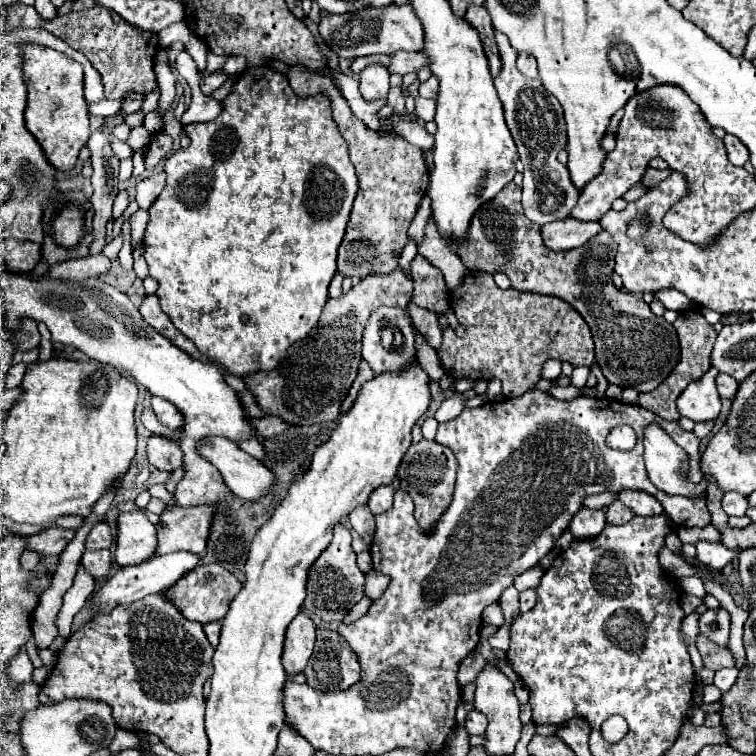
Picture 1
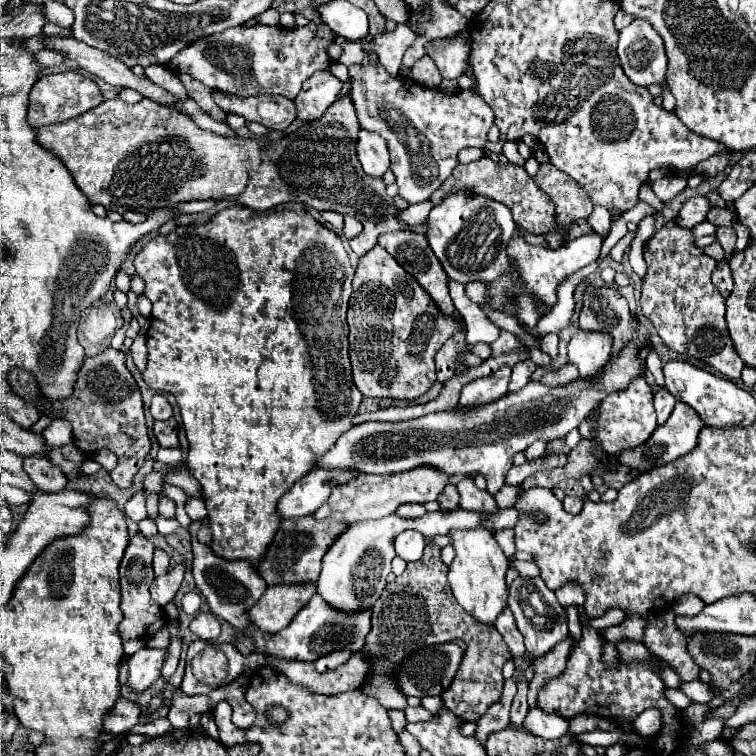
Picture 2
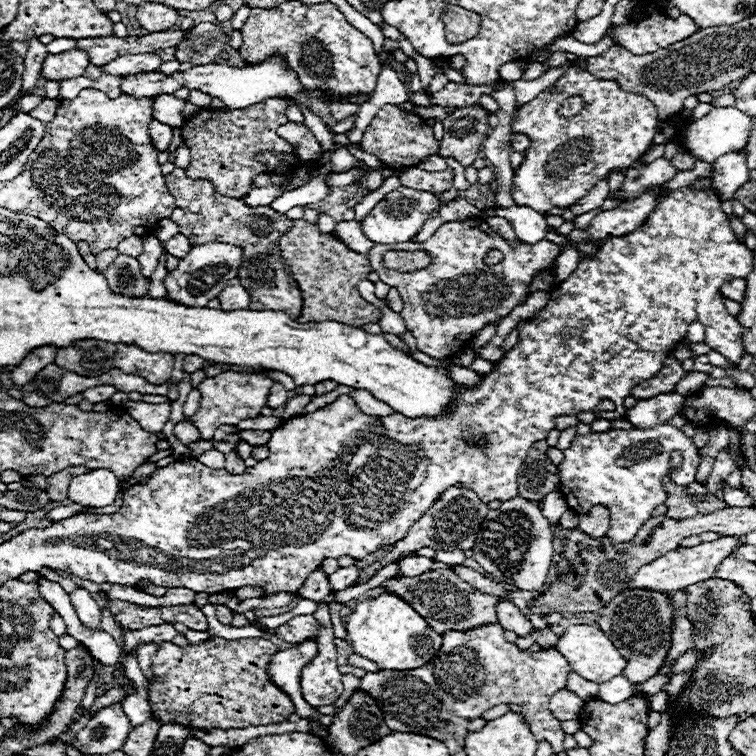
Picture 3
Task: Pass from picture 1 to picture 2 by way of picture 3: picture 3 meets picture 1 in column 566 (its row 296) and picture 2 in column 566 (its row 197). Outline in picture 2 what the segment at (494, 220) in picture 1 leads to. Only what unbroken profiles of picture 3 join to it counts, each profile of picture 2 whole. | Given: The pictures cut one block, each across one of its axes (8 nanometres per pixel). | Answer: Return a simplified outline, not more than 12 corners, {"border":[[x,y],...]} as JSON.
{"border":[[542,164],[534,180],[566,226],[590,216],[592,202],[574,178]]}

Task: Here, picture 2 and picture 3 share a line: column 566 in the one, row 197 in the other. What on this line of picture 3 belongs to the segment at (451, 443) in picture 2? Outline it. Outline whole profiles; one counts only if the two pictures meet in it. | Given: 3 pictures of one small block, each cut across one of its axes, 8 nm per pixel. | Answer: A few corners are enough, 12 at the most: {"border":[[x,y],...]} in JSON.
{"border":[[390,192],[360,222],[376,244],[406,242],[432,210],[434,194]]}

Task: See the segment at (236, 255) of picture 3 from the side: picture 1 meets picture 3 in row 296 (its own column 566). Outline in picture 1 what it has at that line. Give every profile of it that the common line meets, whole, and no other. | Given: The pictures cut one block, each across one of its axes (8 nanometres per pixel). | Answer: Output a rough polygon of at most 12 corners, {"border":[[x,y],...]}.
{"border":[[496,28],[494,78],[524,164],[524,216],[564,220],[580,192],[556,160],[562,106],[516,68]]}

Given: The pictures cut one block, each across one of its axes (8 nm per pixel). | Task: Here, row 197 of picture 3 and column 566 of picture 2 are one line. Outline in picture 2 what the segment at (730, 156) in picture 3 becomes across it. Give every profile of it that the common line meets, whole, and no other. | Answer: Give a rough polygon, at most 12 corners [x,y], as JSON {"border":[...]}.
{"border":[[532,708],[524,728],[542,738],[568,734],[568,720]]}

